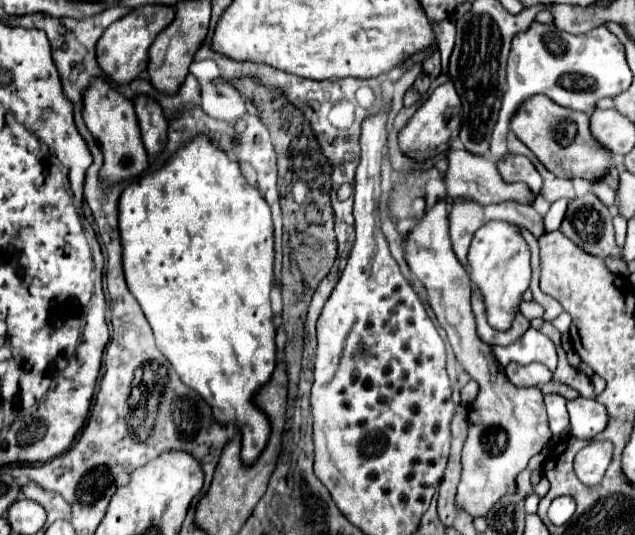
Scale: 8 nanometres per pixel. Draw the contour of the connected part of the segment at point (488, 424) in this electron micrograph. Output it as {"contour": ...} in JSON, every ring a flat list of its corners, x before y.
{"contour":[[440,197,434,205,430,205,428,209,424,209,424,213,418,217,418,223,414,229,410,229,406,233,406,263,410,267,410,271,414,273,414,277,426,287,428,297,430,297,430,305,436,313,438,323,442,325,442,329,448,335,448,341,452,345,452,351,456,355,458,365,480,385,478,397,470,403,470,411,468,411,468,437,462,449,462,477,460,477,460,485,458,485,458,493,456,493,456,509,466,511,472,519,476,517,486,517,488,511,496,505,498,499,502,499,504,495,512,493,516,489,516,475,522,473,528,465,528,461,538,455,544,445,550,441,552,433,548,429,548,417,546,417,546,409,544,409,544,399,540,389,520,389,514,387,502,373,500,365,496,363,496,359,492,357,492,349,490,345,482,343,476,335,476,325,474,325,474,315,470,311,470,293,472,293,472,283,470,283,470,275,468,271,460,265,460,261,456,259,454,251,452,251,452,243,450,243,450,233,448,233,448,201,446,197]]}

